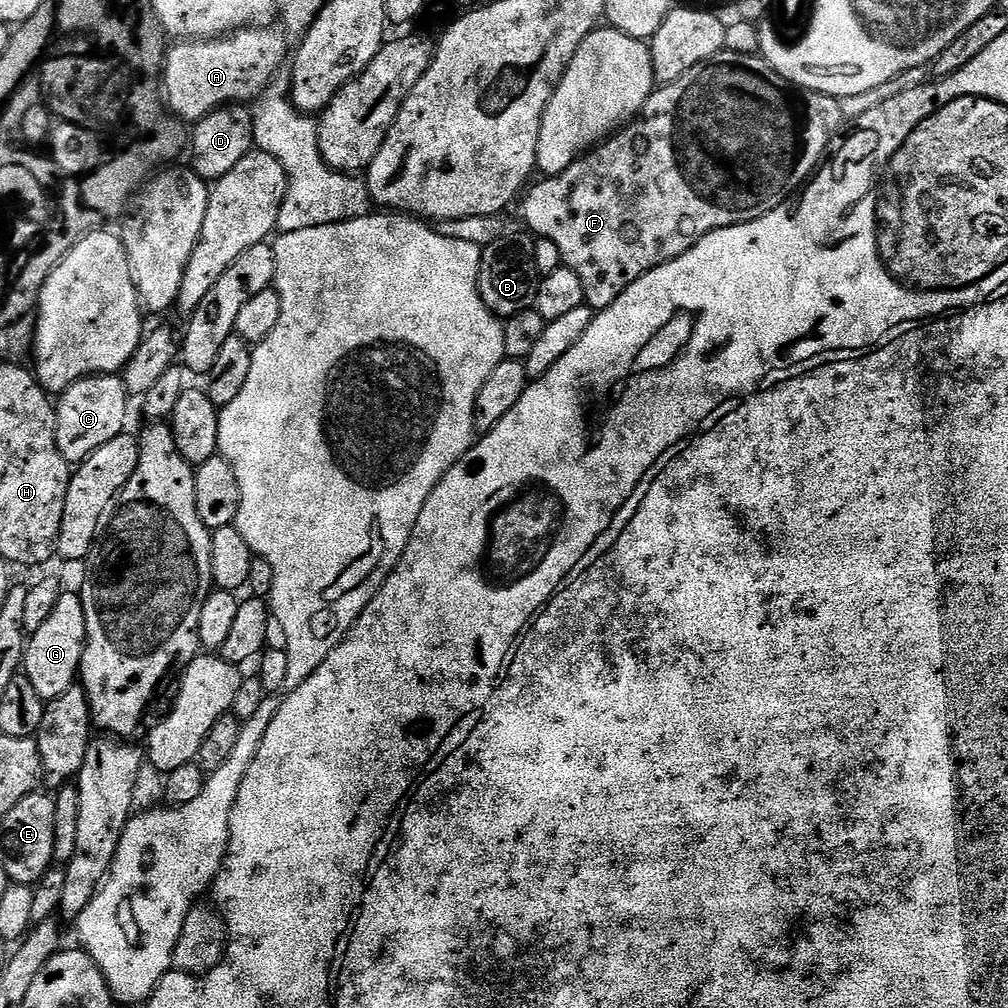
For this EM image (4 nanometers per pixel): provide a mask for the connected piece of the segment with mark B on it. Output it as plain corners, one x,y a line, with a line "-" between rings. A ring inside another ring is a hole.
531,235
495,240
480,254
480,297
495,316
507,318
533,307
536,302
538,273
534,266
536,240

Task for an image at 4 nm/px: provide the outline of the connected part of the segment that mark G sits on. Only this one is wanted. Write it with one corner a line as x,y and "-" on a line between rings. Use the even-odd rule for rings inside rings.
61,591
54,610
50,610
50,618
46,618
46,622
42,622
42,626
31,633
22,661
23,675
27,676
30,686
38,690
45,702
57,700
67,688
77,683
85,638
86,614
82,610
79,595
75,591

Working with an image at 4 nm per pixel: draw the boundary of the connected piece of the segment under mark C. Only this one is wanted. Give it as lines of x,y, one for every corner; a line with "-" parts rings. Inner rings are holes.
93,374
76,380
55,401
56,445
69,465
79,466
98,446
106,446
110,438
125,431
130,397
123,379
116,374

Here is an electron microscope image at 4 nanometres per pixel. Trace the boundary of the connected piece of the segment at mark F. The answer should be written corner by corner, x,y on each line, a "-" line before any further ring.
725,51
714,60
707,60
686,70
682,78
669,84
659,85
631,124
624,125
619,132
609,136
599,146
585,152
579,160
575,160
566,170
562,170
562,174
541,179
541,184
533,183
523,193
524,220
529,228
527,231
533,237
549,240
554,242
554,246
558,246
563,267
578,274
582,282
584,303
589,308
593,310
608,308
616,301
618,294
622,294
622,290
626,290
638,278
645,276
650,269
686,254
706,234
730,226
749,224
751,220
762,218
779,204
785,203
791,197
788,195
792,191
795,193
817,171
818,165
829,151
828,143
831,142
832,135
845,123
840,100
835,96
827,96
809,88
802,88
798,84
791,84
789,80
775,72
771,63
765,57
763,60
762,57
763,55
760,54
747,56

